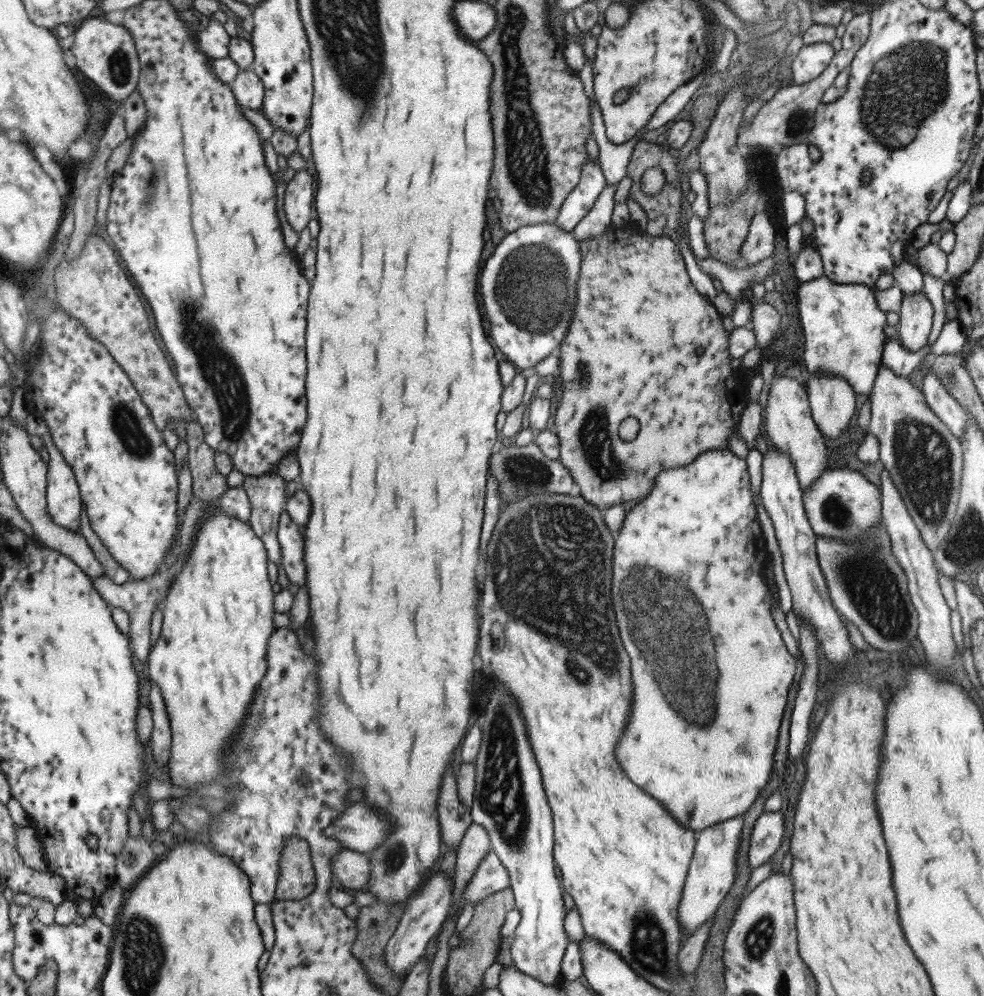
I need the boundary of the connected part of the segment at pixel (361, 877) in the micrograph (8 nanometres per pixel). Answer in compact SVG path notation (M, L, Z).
M348 849L337 852L330 861L332 880L338 886L363 890L369 876L367 854Z

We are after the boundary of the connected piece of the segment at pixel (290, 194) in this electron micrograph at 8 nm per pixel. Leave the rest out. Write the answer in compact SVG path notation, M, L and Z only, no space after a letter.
M307 168L289 172L283 197L283 210L287 222L299 234L313 213L313 178Z

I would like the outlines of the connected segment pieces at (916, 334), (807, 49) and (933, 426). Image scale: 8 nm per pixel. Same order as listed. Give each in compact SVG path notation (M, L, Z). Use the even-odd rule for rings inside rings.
M902 292L902 296L896 326L897 340L905 350L915 352L927 342L933 308L922 292Z
M825 42L807 44L807 46L801 45L790 64L794 84L800 85L819 76L829 64L833 53L830 44Z
M881 362L878 366L875 382L868 392L870 420L867 432L878 440L878 458L888 472L890 481L895 485L903 506L911 520L915 523L925 546L933 551L947 536L951 521L955 518L955 510L960 495L961 449L960 443L951 431L937 418L927 406L923 393L911 385L908 379L895 376Z

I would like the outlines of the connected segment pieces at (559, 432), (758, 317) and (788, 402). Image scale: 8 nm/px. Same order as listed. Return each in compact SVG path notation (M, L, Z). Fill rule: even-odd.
M625 224L625 236L621 238L621 228L617 232L615 225L609 225L601 236L589 239L577 239L581 251L581 266L576 283L577 302L569 321L569 326L559 344L558 369L561 379L561 400L554 418L555 434L558 438L558 461L569 471L581 495L587 502L598 508L619 505L626 500L639 500L648 495L653 477L667 469L685 466L696 459L697 454L711 449L727 449L731 436L737 436L737 425L741 411L747 403L747 395L742 386L737 386L734 371L730 368L731 357L727 352L727 331L721 325L722 317L714 306L701 294L695 291L686 274L683 258L676 246L668 237L653 237L640 233L635 225ZM627 416L645 418L655 416L655 420L637 420L639 429L631 441L623 441L617 435L619 422Z
M756 299L753 301L749 329L754 332L756 346L761 350L771 344L773 338L783 331L778 329L779 322L781 322L780 314L772 310L769 304Z
M782 369L777 372L767 392L764 424L768 442L784 452L792 462L801 490L808 487L817 475L829 469L829 453L825 451L827 446L813 422L805 386L785 376Z

